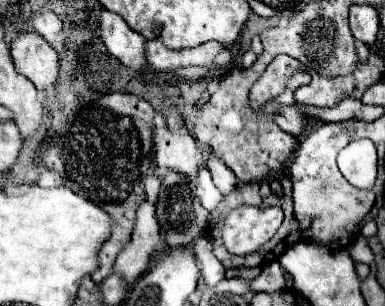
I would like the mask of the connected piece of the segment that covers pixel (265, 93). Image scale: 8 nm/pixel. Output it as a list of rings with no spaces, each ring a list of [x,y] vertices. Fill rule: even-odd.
[[[278,56],[266,68],[266,72],[260,76],[260,80],[250,90],[250,104],[252,104],[252,108],[260,110],[268,100],[272,100],[278,94],[282,94],[286,84],[288,84],[290,72],[296,70],[296,68],[300,68],[300,62],[296,58]]]

